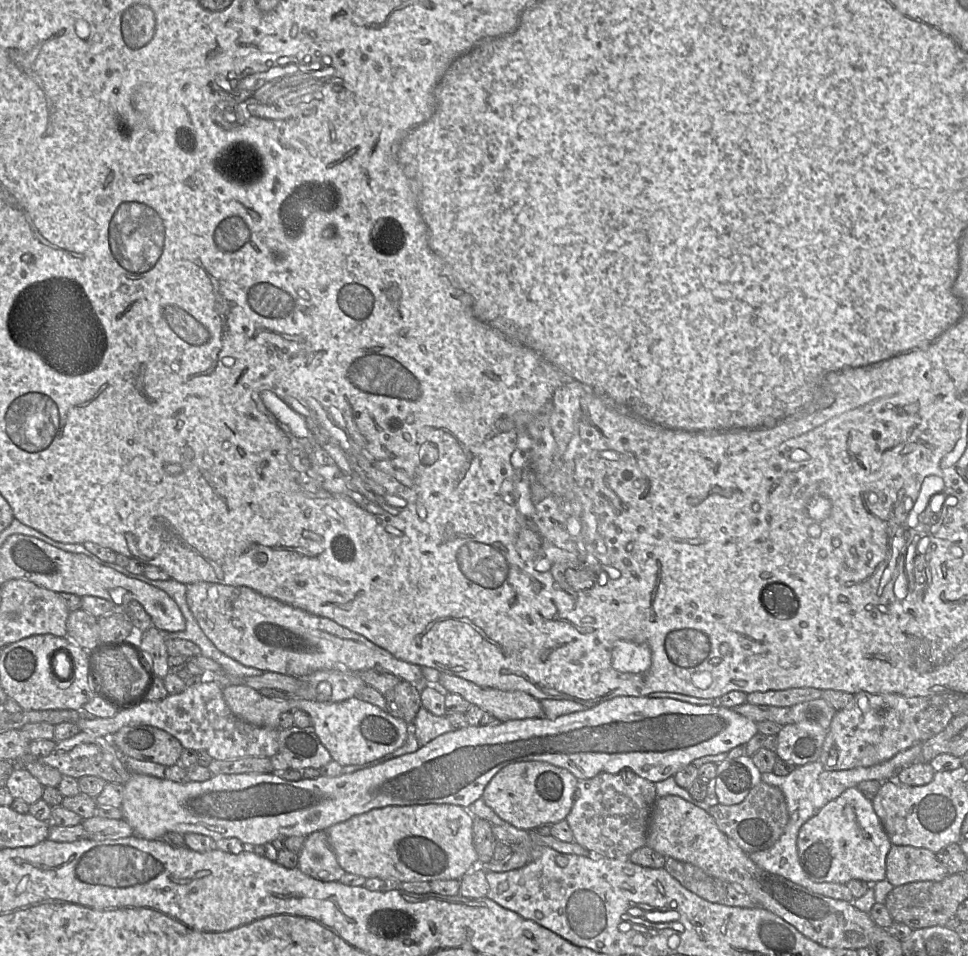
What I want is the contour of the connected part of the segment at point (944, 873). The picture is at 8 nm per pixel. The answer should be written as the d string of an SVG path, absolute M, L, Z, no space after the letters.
M893 845L886 858L886 880L894 887L921 881L941 881L949 875L948 869L932 851L913 846Z

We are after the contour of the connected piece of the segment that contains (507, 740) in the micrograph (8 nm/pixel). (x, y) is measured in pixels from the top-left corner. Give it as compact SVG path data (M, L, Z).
M620 696L555 719L527 718L455 729L436 737L413 753L337 777L320 775L313 779L289 781L278 773L244 773L220 774L203 782L176 783L166 778L131 773L130 779L123 785L120 808L123 819L132 827L135 836L143 839L161 839L167 832L183 835L197 833L215 841L235 837L247 847L254 847L272 842L280 836L306 837L315 831L326 831L353 816L387 806L435 803L468 809L482 797L490 780L502 768L515 762L547 762L568 770L578 780L630 769L638 776L656 783L674 776L697 758L727 753L739 745L745 745L757 733L757 723L732 708L696 705L672 698Z

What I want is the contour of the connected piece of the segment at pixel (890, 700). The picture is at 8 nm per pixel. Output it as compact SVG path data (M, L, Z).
M858 692L850 705L834 715L818 761L829 771L869 767L887 761L920 742L916 718L929 706L929 697Z

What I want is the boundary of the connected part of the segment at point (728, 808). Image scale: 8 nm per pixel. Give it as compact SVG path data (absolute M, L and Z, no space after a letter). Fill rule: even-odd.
M760 782L746 798L735 805L717 805L709 808L718 828L747 854L770 848L784 833L789 822L786 799L780 788Z

